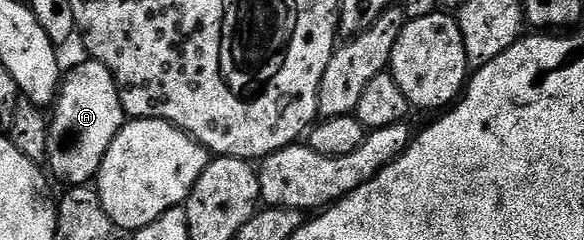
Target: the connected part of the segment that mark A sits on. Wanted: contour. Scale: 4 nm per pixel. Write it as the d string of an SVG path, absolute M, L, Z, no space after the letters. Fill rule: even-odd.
M93 58L86 62L77 64L68 75L66 72L62 76L59 94L49 111L45 167L63 185L87 185L98 176L101 161L125 122L113 73Z

